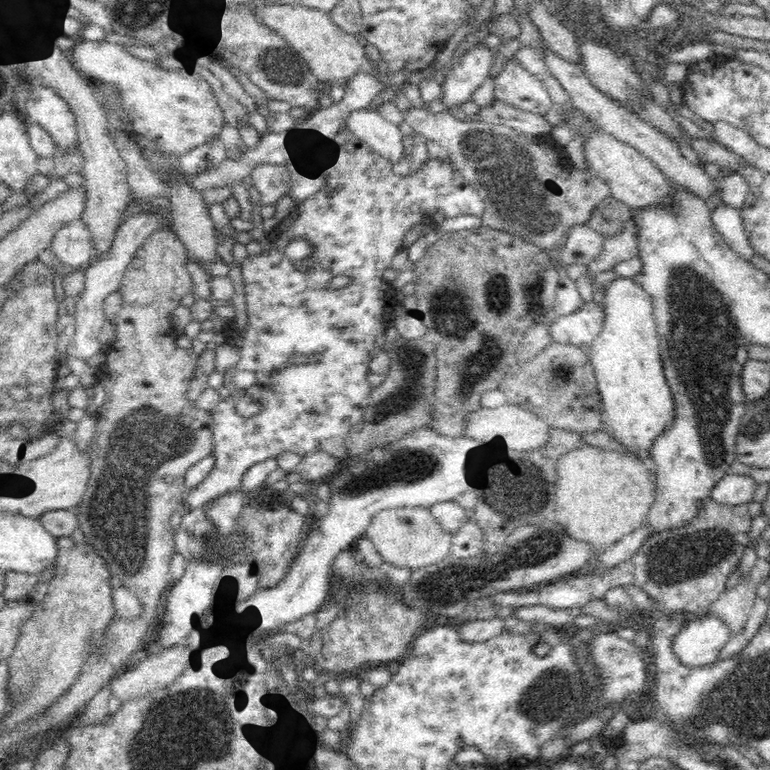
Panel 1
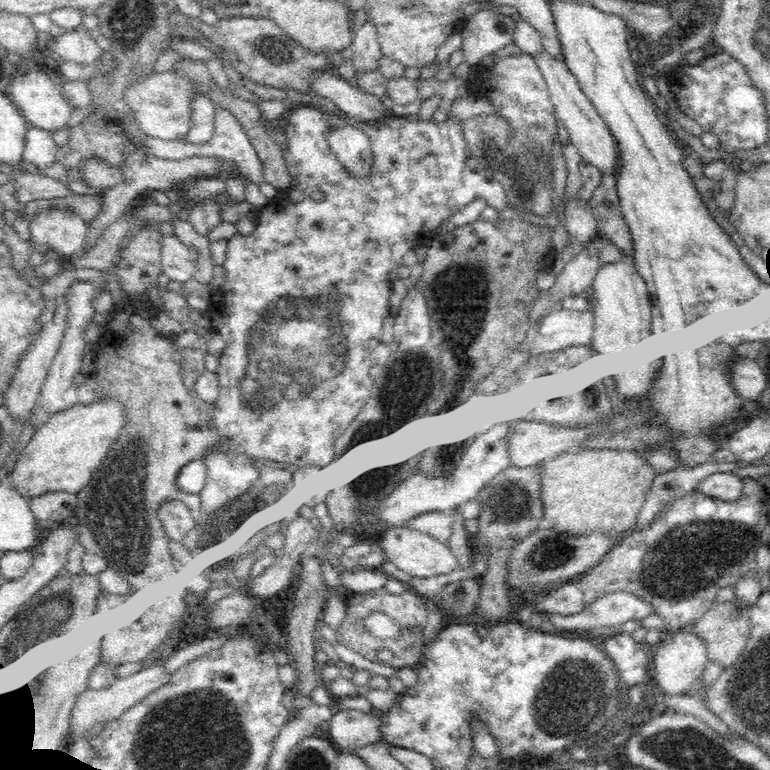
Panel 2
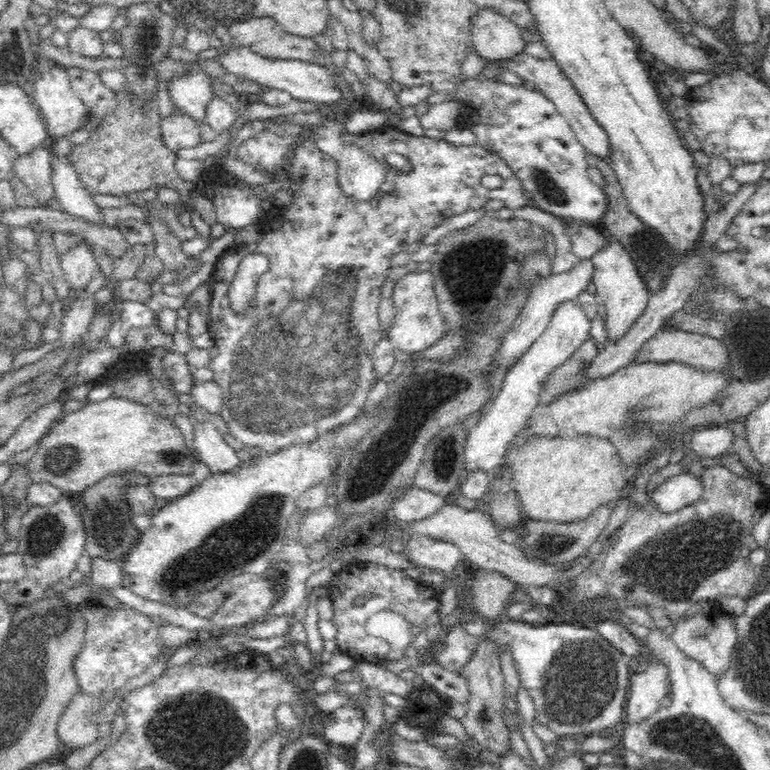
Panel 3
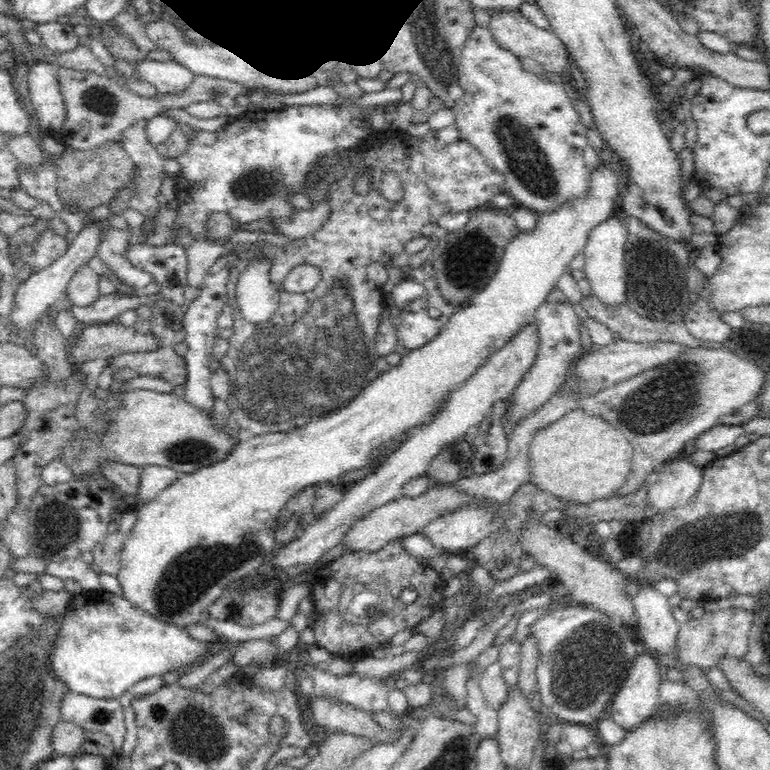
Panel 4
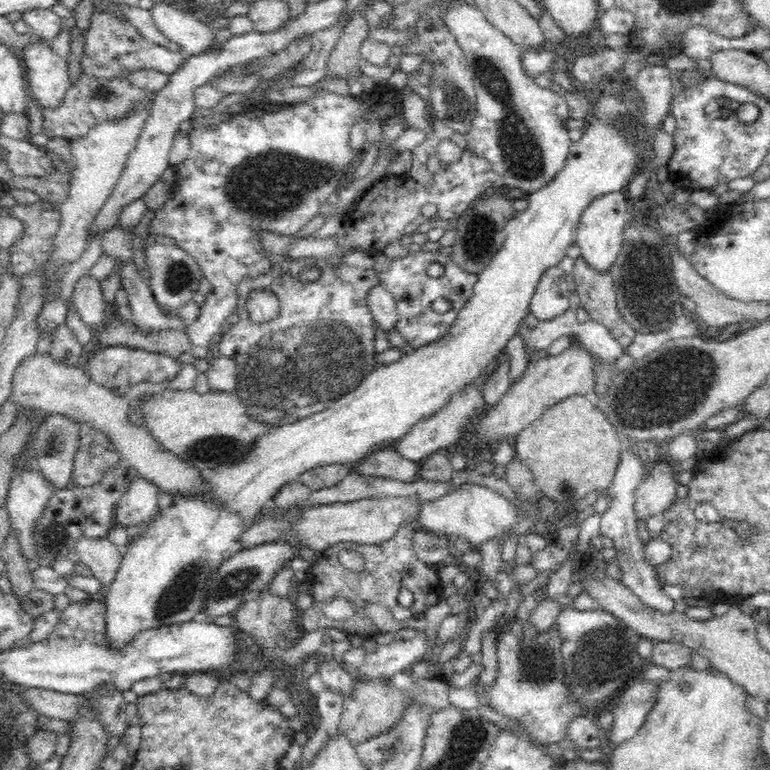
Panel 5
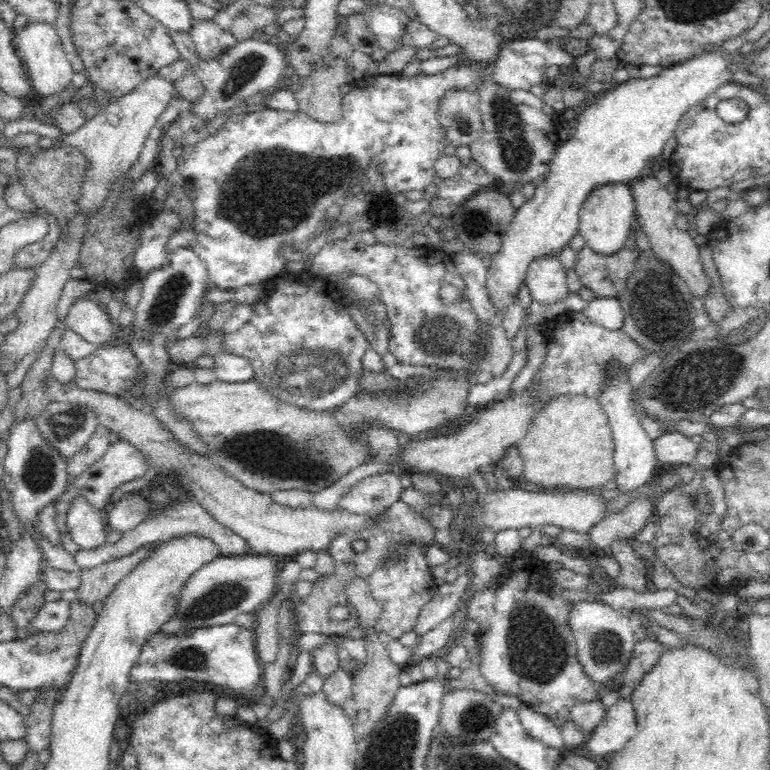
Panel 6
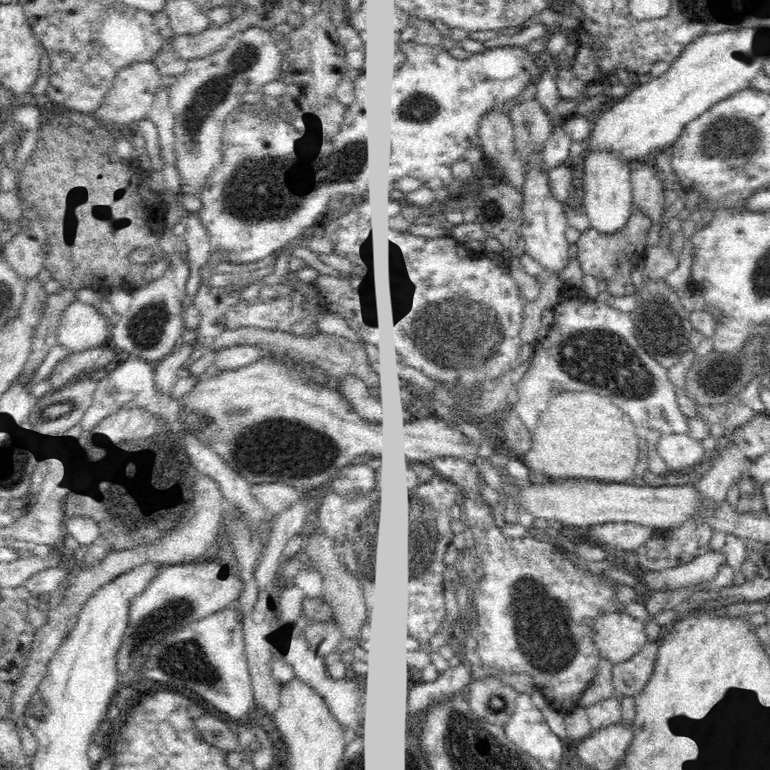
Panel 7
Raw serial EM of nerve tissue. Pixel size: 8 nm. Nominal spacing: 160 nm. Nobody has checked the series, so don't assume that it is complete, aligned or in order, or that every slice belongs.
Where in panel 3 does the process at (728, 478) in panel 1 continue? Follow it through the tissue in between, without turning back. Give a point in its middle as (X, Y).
(684, 490)

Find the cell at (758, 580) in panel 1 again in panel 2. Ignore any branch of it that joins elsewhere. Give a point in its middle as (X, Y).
(725, 626)

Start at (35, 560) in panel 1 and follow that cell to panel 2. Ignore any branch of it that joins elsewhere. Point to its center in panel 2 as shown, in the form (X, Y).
(4, 519)

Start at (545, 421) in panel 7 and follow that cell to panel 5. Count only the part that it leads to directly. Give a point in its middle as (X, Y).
(575, 448)

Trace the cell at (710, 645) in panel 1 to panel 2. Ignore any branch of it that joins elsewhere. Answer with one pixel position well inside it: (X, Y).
(681, 658)

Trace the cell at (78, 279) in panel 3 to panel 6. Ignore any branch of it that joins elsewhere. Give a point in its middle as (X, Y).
(87, 320)

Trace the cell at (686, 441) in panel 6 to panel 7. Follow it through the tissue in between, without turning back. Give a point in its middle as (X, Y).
(681, 451)

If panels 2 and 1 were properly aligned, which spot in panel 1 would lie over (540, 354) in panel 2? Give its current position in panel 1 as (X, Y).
(545, 357)

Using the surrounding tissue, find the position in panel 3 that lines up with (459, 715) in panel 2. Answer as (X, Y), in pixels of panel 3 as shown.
(458, 706)

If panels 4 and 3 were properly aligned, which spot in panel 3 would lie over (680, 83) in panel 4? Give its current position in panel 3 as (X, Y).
(677, 86)

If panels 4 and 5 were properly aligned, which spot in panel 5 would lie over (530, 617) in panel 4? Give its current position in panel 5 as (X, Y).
(531, 624)

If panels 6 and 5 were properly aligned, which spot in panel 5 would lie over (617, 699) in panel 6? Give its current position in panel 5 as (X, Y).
(619, 697)

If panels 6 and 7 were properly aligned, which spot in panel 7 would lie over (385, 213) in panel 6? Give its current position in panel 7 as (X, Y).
(399, 209)

